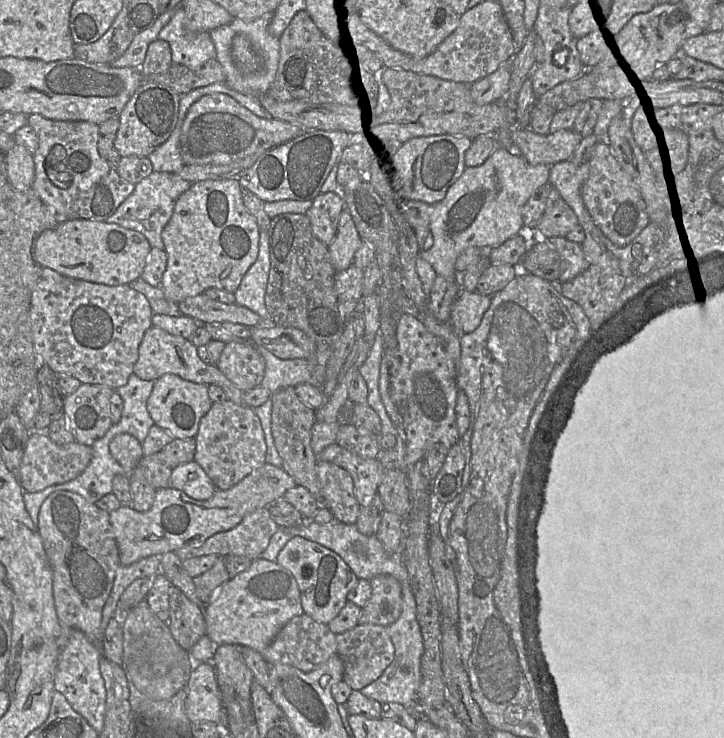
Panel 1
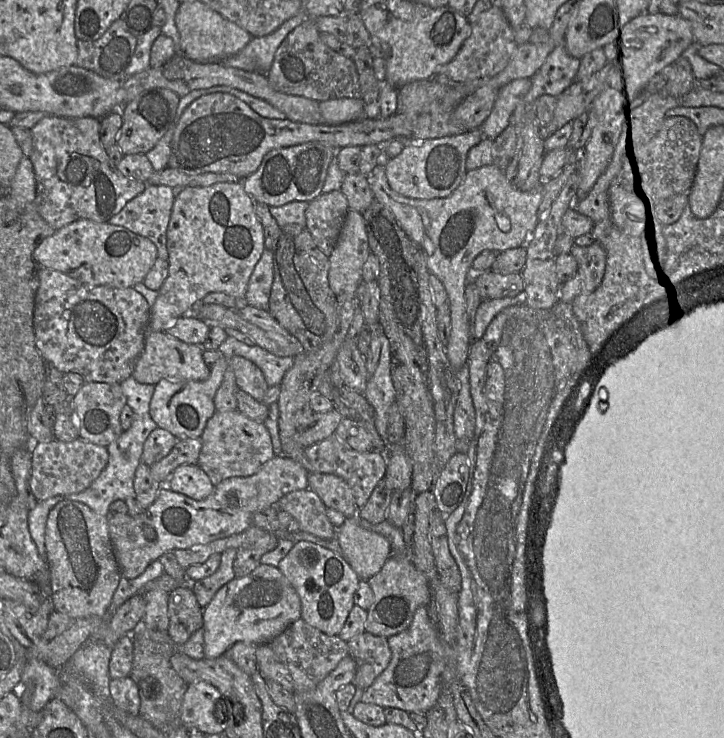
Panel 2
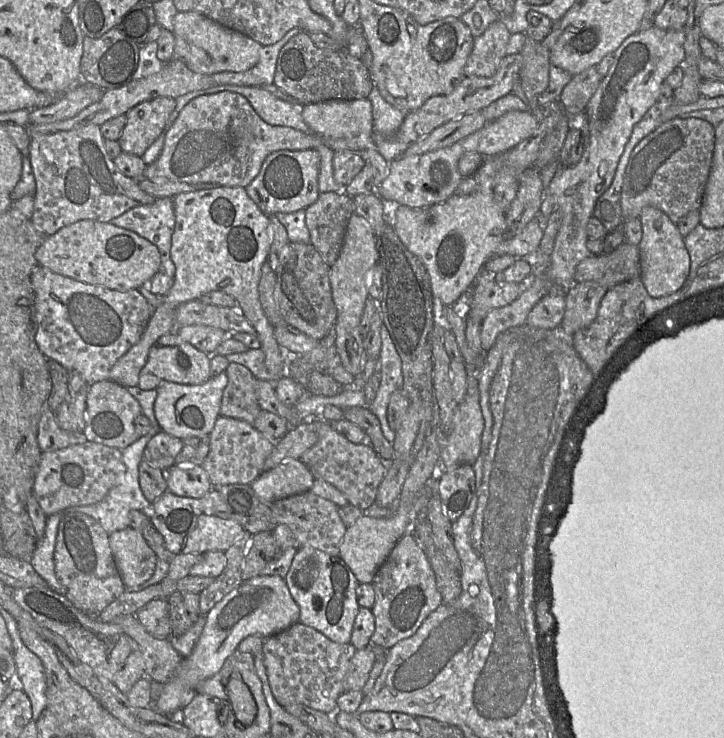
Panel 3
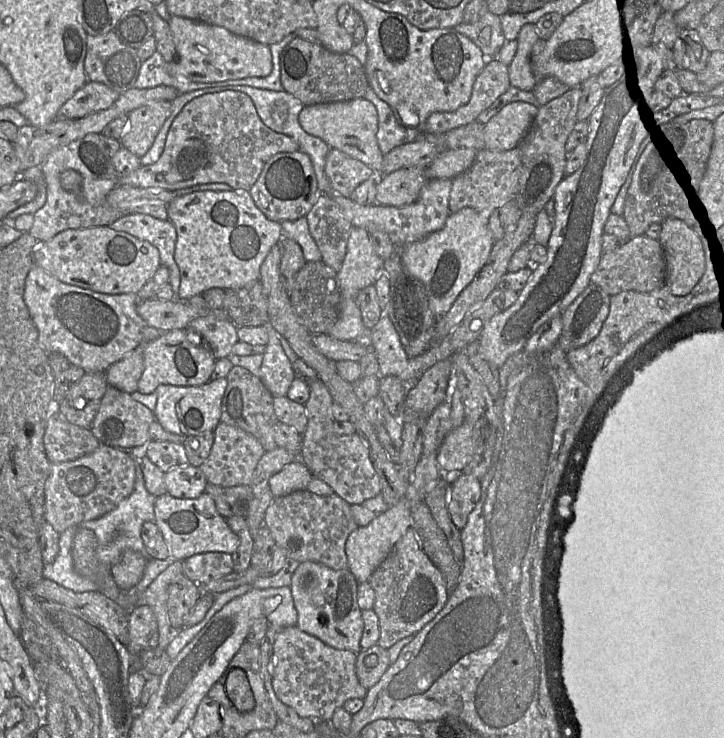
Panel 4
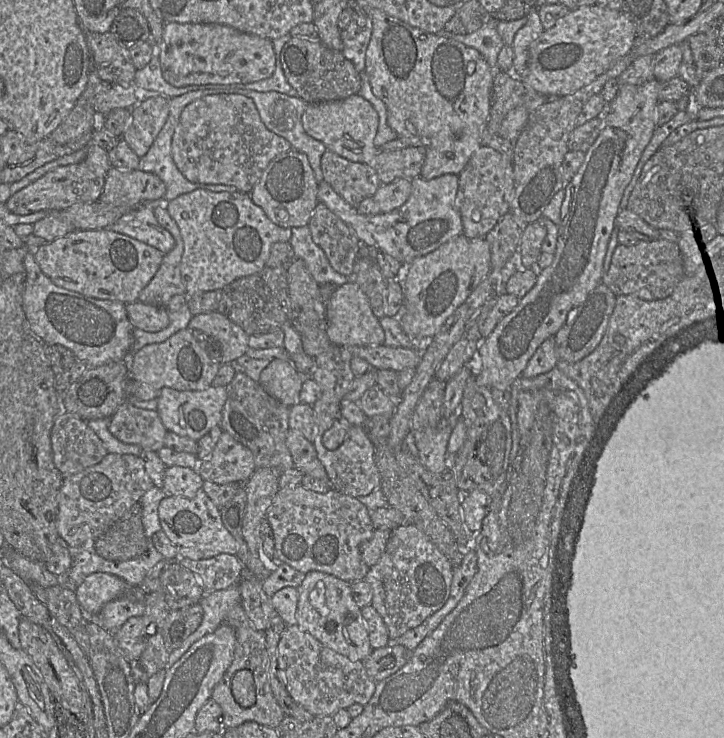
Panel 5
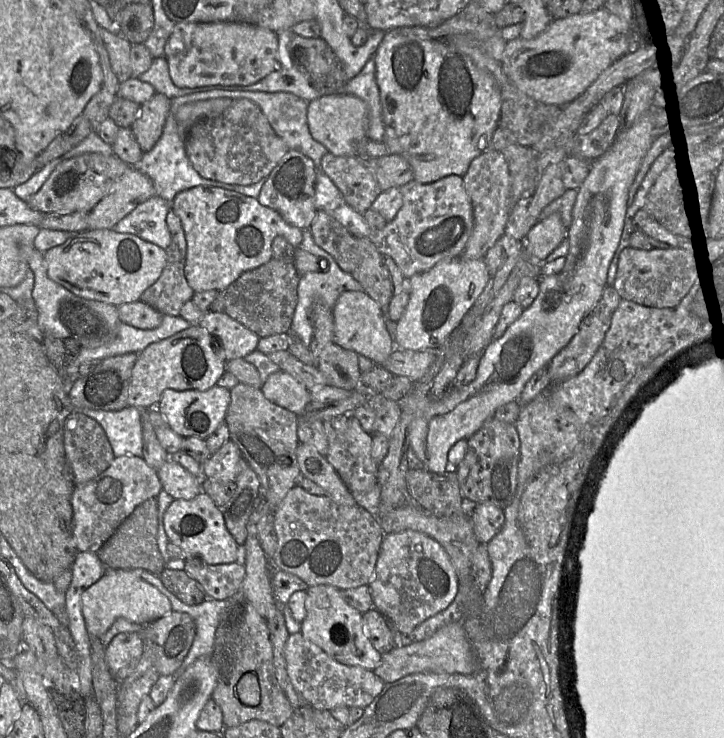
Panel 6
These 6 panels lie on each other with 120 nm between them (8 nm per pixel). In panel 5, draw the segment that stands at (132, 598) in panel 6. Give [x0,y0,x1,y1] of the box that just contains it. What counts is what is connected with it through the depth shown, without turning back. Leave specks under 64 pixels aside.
[75,573,140,615]

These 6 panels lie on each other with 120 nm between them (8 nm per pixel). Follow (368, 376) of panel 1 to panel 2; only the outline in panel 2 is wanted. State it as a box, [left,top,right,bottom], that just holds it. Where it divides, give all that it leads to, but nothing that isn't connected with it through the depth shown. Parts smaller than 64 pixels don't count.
[363,333,395,439]

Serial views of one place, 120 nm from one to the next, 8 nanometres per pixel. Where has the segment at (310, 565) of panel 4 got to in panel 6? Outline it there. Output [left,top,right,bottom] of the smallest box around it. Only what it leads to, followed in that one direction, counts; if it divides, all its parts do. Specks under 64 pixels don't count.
[300,584,382,671]

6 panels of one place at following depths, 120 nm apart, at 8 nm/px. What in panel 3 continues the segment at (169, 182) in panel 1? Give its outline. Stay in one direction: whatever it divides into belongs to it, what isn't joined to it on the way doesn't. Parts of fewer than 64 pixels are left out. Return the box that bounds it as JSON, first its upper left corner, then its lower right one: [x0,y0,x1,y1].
[110,198,175,277]

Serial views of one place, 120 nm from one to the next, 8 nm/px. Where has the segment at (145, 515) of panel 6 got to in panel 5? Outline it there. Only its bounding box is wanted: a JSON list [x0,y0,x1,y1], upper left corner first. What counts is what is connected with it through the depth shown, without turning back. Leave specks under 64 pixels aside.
[95,503,148,562]

